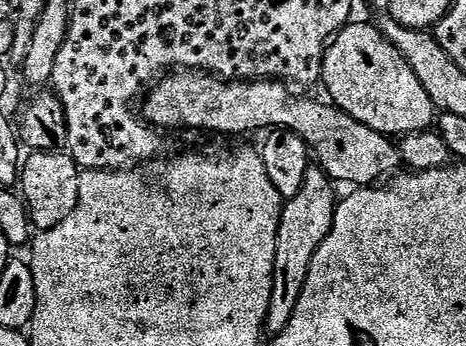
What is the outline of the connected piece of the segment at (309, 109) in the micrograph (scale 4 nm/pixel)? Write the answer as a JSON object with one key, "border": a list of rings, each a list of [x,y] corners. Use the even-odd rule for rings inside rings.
{"border":[[[173,70],[162,76],[144,97],[143,116],[158,130],[198,128],[201,132],[222,132],[225,136],[257,132],[260,128],[290,128],[304,138],[316,163],[338,185],[373,186],[402,167],[398,145],[390,137],[371,130],[371,126],[363,126],[363,122],[355,122],[355,118],[332,103],[320,104],[289,92],[292,92],[290,85],[280,80],[228,81],[208,72]]]}

